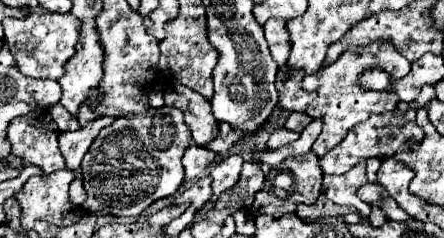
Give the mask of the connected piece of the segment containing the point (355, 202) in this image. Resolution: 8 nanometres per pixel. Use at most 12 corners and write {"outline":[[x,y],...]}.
{"outline":[[366,162],[348,174],[324,176],[326,196],[340,206],[370,214],[356,192],[368,182]]}

